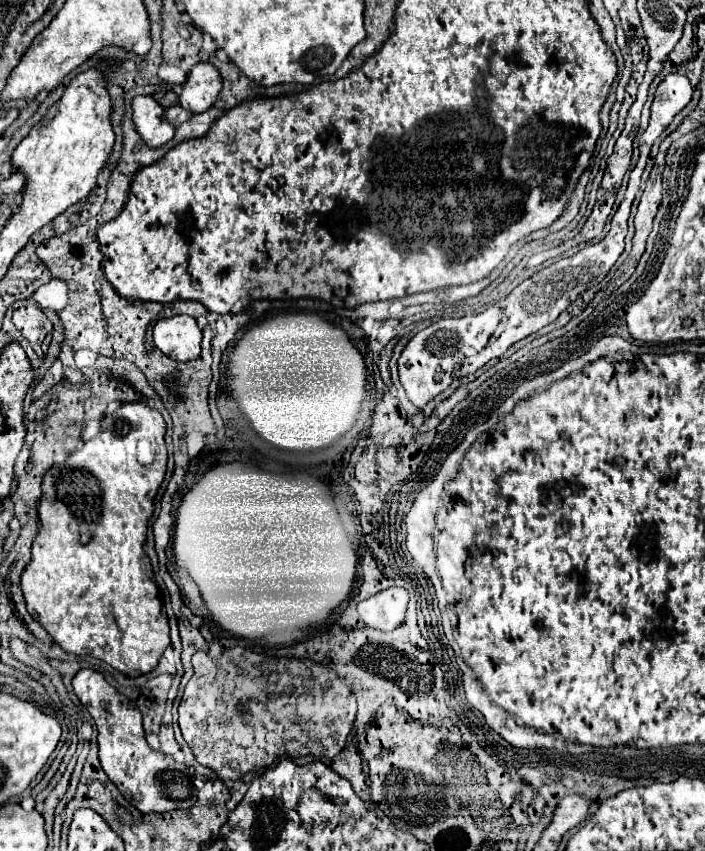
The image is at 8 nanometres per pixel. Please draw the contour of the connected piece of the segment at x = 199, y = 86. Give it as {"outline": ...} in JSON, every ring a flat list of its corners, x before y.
{"outline":[[213,63,195,65,183,85,179,103,191,113,201,113,213,105,223,89,223,77]]}

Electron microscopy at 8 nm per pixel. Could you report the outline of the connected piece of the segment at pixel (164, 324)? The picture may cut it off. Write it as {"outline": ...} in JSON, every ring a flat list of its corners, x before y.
{"outline":[[189,315,161,319,153,327,153,343,171,359,193,361,201,353,201,329]]}

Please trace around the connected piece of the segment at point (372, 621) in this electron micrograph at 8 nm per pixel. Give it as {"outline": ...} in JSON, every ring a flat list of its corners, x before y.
{"outline":[[391,587,371,595,369,599,357,605,357,611,367,627,379,631,393,631,405,621,407,613,407,599,405,589]]}

